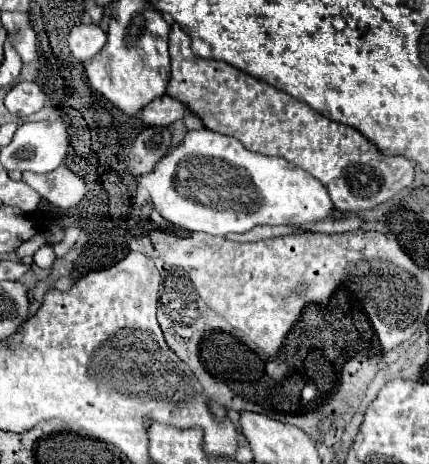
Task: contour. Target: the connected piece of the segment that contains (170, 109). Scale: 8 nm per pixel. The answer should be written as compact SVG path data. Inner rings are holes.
M162 95L154 101L150 101L148 105L142 107L140 111L140 119L144 125L154 125L154 127L166 127L170 125L172 121L178 121L182 119L184 115L188 115L190 111L178 103L176 99L168 97L168 95Z

